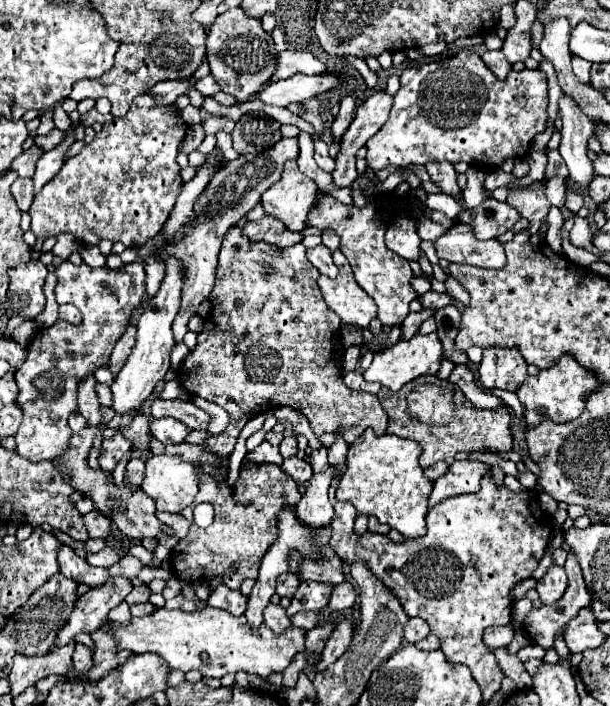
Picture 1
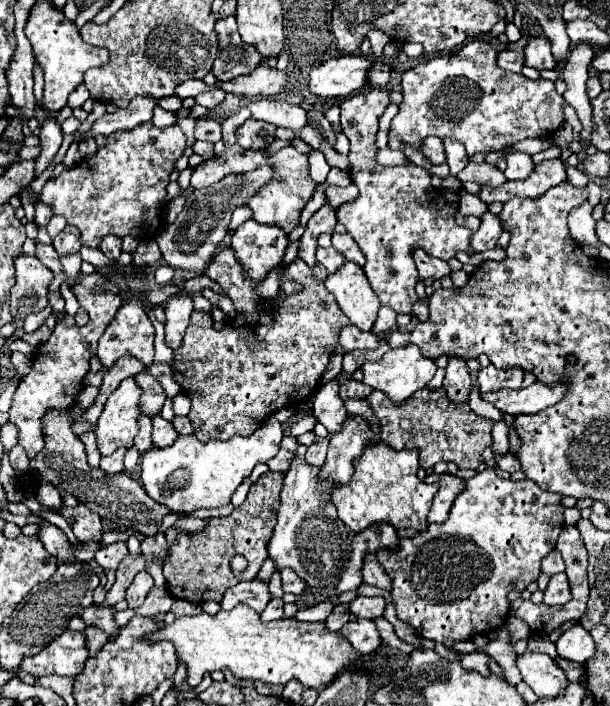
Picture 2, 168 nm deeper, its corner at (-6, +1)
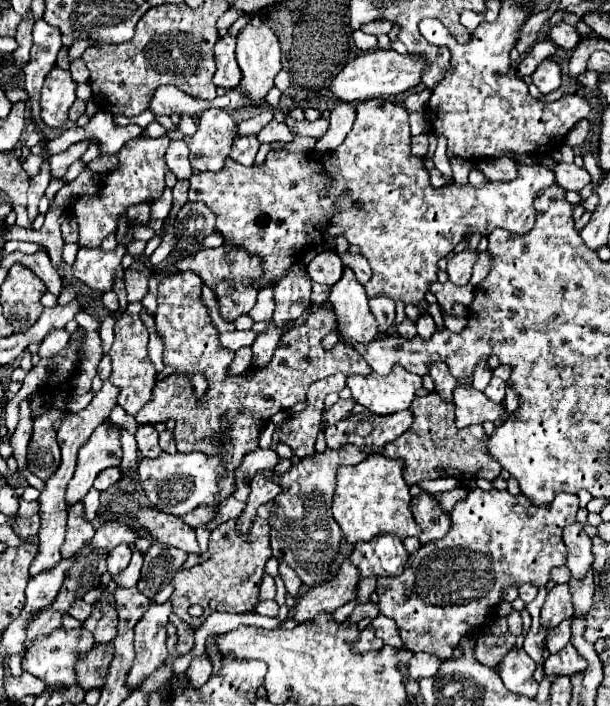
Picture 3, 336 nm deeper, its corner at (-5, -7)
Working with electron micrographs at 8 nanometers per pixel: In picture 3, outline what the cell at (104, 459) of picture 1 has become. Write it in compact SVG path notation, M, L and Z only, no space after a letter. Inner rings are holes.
M105 468L105 470L95 478L93 488L97 488L99 492L103 492L103 490L115 486L115 484L119 482L119 478L121 478L121 474L119 474L117 468Z

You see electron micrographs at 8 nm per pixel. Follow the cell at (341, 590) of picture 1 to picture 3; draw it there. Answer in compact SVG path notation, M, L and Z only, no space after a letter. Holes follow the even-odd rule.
M379 614L379 616L373 620L371 626L375 628L375 636L379 636L387 646L391 646L391 648L395 648L395 650L403 650L403 642L401 642L401 638L399 638L399 634L397 634L397 626L395 626L393 620L389 620L387 616Z

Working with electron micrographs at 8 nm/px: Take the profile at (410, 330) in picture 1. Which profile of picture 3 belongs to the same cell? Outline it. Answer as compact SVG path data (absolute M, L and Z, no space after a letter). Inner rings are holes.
M341 372L329 378L317 380L307 390L307 396L305 396L307 408L299 414L287 416L287 420L281 424L279 440L287 444L297 458L305 458L315 452L315 438L321 432L321 412L325 406L323 400L329 392L343 390L345 382L347 382L347 376Z

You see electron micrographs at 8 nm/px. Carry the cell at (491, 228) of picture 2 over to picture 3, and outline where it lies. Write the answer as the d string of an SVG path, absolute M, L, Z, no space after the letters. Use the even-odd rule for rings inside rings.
M463 250L463 252L455 254L455 256L447 262L449 282L453 282L453 284L457 284L457 286L467 284L469 278L471 278L471 268L473 268L475 258L477 258L477 252L471 252L471 250Z

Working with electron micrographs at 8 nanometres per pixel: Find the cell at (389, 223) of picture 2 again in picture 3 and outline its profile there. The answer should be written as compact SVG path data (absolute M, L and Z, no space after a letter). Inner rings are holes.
M385 98L365 100L363 104L357 104L357 120L353 130L333 152L293 154L281 148L271 150L263 166L249 168L229 158L219 172L201 172L191 176L189 200L203 202L211 208L211 212L215 212L215 230L223 236L227 246L243 248L245 252L261 258L263 278L253 280L253 288L257 290L277 284L287 274L291 264L299 262L308 247L343 234L349 244L361 248L361 254L371 264L373 275L364 285L369 298L387 296L391 300L419 306L419 310L427 314L425 294L437 280L439 258L447 256L461 240L465 240L465 236L477 232L474 230L475 224L480 223L481 236L488 236L496 228L503 228L515 236L527 234L535 222L533 198L541 188L555 184L555 176L541 164L519 164L517 178L511 182L485 182L481 188L453 182L451 186L433 188L423 158L411 154L409 140L409 116L401 106ZM355 202L361 202L361 206L355 208Z

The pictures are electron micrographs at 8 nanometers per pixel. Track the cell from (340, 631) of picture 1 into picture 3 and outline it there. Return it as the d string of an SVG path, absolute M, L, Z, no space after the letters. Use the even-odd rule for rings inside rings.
M369 626L365 630L361 630L361 636L357 640L357 644L353 646L355 652L369 652L369 650L381 650L383 648L383 642L375 636L375 630Z

